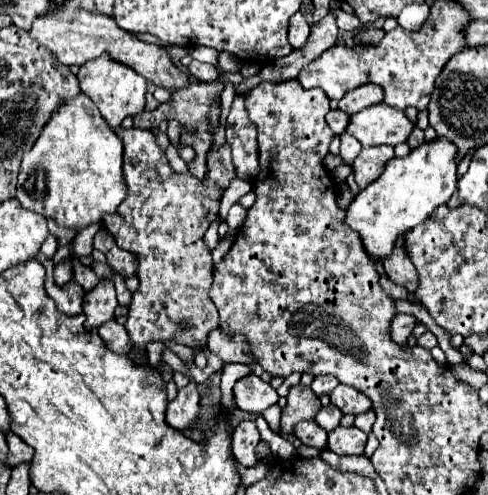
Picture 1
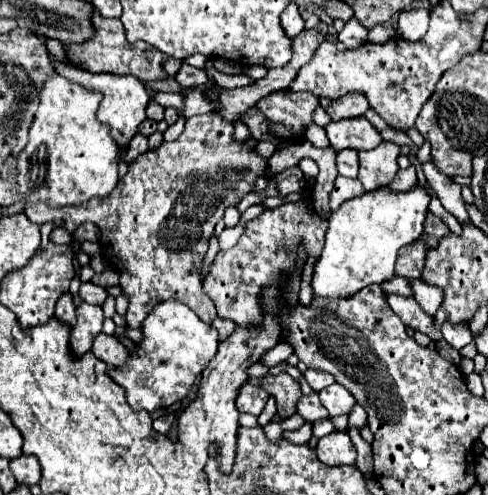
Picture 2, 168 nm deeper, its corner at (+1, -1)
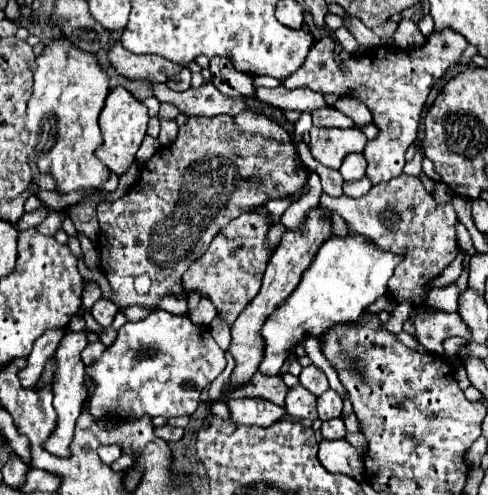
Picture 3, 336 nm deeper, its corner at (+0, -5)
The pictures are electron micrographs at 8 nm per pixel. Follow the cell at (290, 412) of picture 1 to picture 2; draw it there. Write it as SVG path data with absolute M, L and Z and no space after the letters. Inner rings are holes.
M280 373L276 377L266 375L258 381L258 385L264 391L268 391L272 397L276 397L278 415L282 419L288 419L296 413L296 403L298 403L298 397L302 397L302 391L300 391L300 383L292 379L288 373Z

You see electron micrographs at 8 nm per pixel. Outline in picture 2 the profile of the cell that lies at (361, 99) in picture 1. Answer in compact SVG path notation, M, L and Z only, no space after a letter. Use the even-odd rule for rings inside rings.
M354 93L354 95L344 95L342 99L334 99L330 107L326 109L334 121L340 119L350 119L350 117L360 117L370 109L366 103L366 95Z

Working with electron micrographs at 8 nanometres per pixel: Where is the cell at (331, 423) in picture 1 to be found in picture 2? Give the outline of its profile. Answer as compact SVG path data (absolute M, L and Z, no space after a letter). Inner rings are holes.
M304 395L300 401L298 401L298 415L302 415L306 421L314 423L318 419L328 419L328 411L326 407L322 407L318 395Z

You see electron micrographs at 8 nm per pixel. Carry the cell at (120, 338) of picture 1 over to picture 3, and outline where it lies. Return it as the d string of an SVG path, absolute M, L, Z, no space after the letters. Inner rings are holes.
M95 341L95 343L89 343L85 349L83 349L83 353L81 353L81 359L83 359L83 363L85 365L91 365L101 353L105 351L105 345L101 343L101 341Z

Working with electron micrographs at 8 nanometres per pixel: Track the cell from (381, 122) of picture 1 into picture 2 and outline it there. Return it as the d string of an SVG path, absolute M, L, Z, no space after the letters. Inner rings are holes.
M366 117L332 121L326 125L326 133L328 133L330 145L336 151L374 149L374 147L378 147L378 143L382 143L380 131Z

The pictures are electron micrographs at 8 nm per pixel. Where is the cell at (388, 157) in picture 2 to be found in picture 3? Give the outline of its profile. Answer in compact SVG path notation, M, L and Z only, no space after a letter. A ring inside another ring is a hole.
M443 31L443 33L431 33L427 37L427 43L421 49L403 51L395 47L379 47L373 51L363 53L359 59L349 57L345 61L345 69L341 69L335 63L335 40L331 37L321 37L311 47L303 67L299 71L291 73L283 85L287 89L297 87L309 87L317 93L335 93L339 97L355 97L367 105L367 109L373 115L373 123L379 129L379 135L367 143L363 155L367 159L367 177L373 185L389 181L393 177L399 177L403 173L405 165L405 151L417 137L417 125L421 109L427 101L427 95L431 93L433 85L441 75L459 61L461 53L467 47L467 41L455 33L455 31Z

